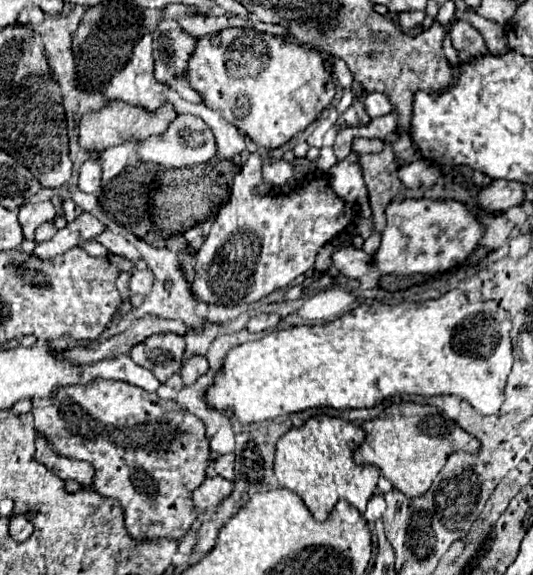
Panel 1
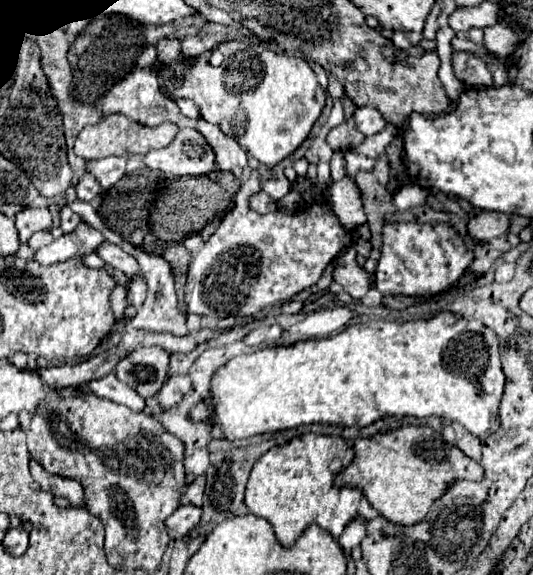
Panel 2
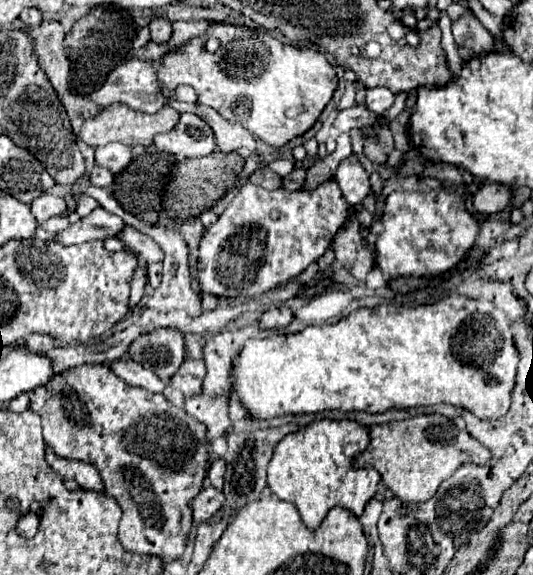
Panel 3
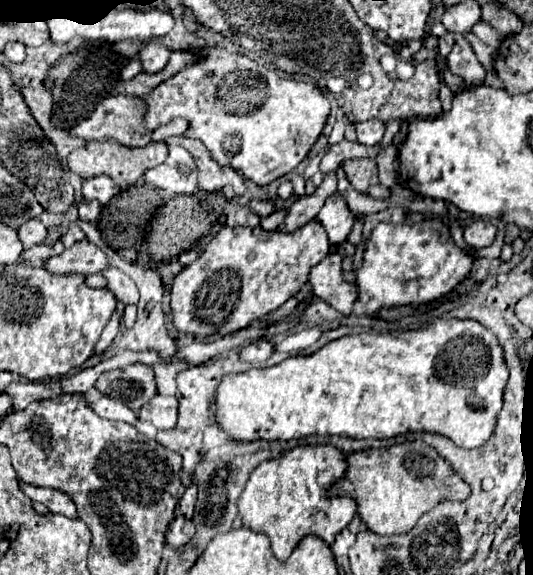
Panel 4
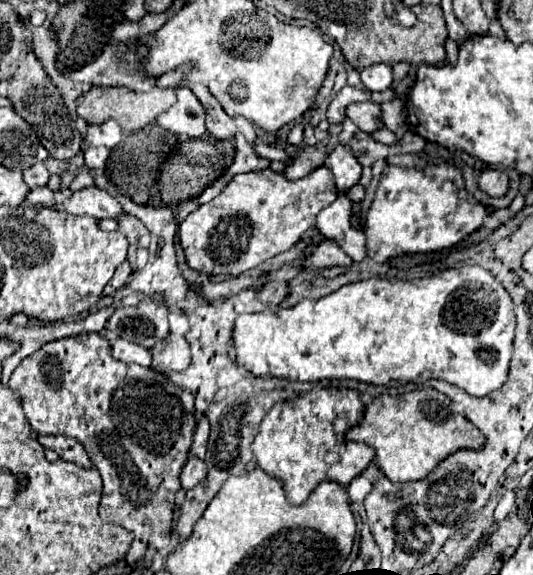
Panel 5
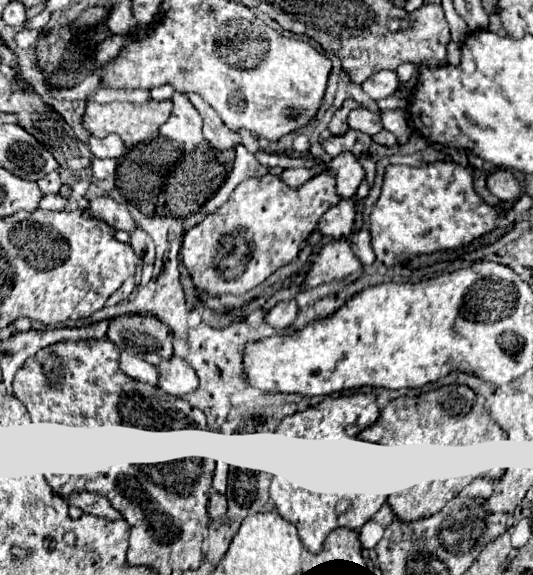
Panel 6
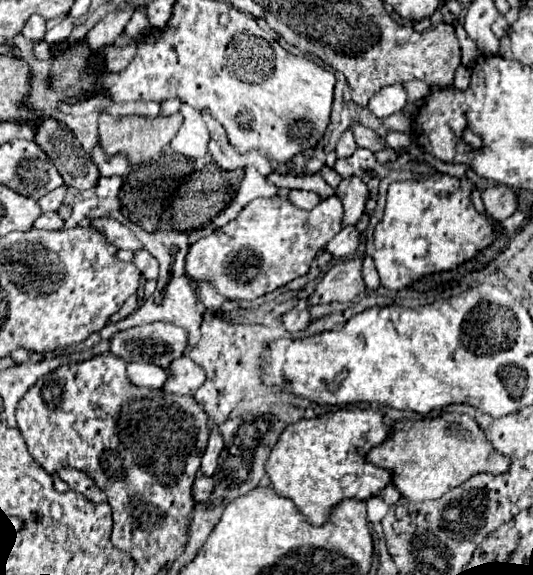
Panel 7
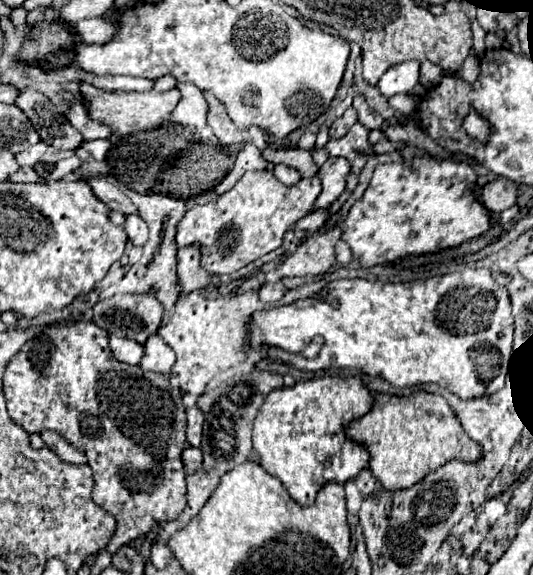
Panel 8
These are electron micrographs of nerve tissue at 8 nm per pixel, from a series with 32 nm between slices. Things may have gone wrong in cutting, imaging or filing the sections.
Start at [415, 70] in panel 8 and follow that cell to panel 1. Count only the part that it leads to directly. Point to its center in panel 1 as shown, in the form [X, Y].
[377, 104]

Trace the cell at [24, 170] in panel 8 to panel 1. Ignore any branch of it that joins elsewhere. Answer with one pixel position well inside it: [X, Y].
[46, 232]

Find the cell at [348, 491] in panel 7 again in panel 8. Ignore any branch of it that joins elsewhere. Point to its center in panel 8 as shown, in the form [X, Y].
[303, 437]

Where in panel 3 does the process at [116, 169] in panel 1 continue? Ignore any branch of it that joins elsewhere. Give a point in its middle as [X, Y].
[115, 157]

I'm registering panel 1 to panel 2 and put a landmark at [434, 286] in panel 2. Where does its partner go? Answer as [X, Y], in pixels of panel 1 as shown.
[445, 264]

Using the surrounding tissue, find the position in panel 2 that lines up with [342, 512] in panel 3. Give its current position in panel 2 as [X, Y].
[321, 531]

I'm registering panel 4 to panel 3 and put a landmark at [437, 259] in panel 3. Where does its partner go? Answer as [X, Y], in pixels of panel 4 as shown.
[425, 289]

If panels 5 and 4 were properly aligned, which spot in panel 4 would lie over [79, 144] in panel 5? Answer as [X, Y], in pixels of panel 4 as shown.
[74, 199]

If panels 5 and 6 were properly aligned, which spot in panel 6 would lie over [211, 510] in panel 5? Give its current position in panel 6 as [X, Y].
[233, 544]

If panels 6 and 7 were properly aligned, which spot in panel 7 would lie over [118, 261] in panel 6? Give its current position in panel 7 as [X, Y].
[118, 279]

